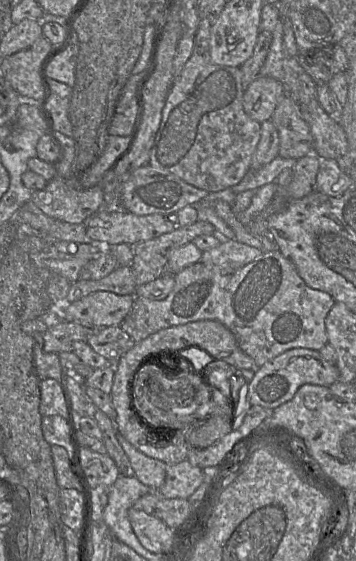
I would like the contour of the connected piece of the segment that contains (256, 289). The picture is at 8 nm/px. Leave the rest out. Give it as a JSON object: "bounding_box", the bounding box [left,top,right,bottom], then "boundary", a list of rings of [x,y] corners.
{"bounding_box":[120,250,335,367],"boundary":[[[277,250],[263,254],[233,272],[222,272],[199,261],[174,274],[175,285],[162,300],[135,296],[133,305],[120,327],[135,342],[139,342],[162,329],[199,320],[216,320],[226,326],[235,336],[239,347],[248,354],[257,367],[293,348],[320,350],[328,343],[325,319],[335,304],[331,295],[309,287],[299,276],[291,261]]]}

